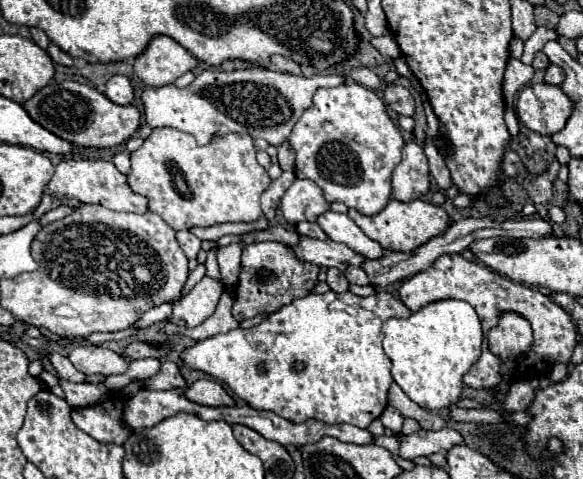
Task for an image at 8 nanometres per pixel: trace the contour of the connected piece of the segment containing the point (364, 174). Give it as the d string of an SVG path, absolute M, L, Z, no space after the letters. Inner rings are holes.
M342 84L336 88L318 88L312 106L304 110L300 120L294 124L290 136L290 146L296 152L296 176L316 182L328 202L344 202L348 208L356 208L360 214L378 214L392 196L392 170L400 164L400 154L404 148L402 130L390 120L384 102L372 88L362 84Z

